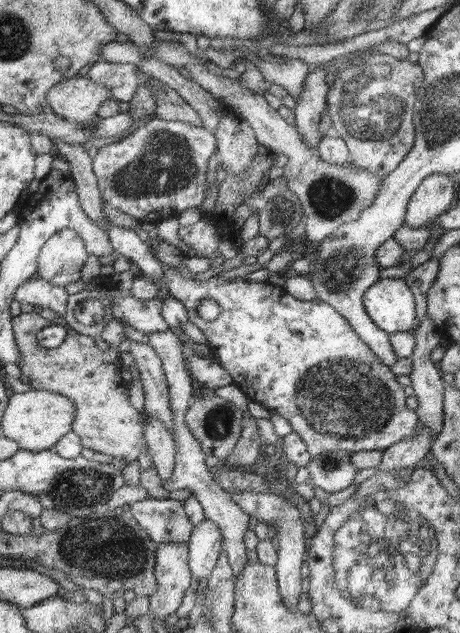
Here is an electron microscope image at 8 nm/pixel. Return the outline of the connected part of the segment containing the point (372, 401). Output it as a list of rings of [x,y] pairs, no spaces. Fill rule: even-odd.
[[[111,223],[106,230],[108,239],[111,246],[118,254],[123,255],[132,263],[136,272],[142,272],[145,278],[153,280],[153,282],[160,286],[168,286],[169,294],[177,298],[185,305],[189,312],[188,321],[197,325],[205,334],[207,342],[209,342],[209,348],[215,352],[216,361],[232,376],[234,384],[241,389],[251,401],[259,402],[265,408],[269,409],[272,413],[277,413],[286,418],[292,426],[292,429],[303,439],[303,443],[307,446],[307,451],[311,457],[315,457],[324,453],[331,453],[335,450],[343,450],[352,453],[353,451],[385,451],[387,448],[394,446],[395,443],[403,441],[404,438],[414,436],[418,431],[419,422],[417,413],[413,409],[409,409],[405,405],[407,396],[405,395],[404,387],[397,381],[397,375],[381,362],[381,359],[367,346],[367,343],[359,338],[358,333],[353,329],[344,315],[339,314],[337,310],[328,302],[320,301],[319,299],[310,300],[309,302],[303,300],[297,300],[294,296],[291,296],[284,288],[270,285],[268,282],[250,282],[245,277],[229,278],[224,277],[211,277],[205,281],[195,281],[194,279],[186,279],[181,277],[176,271],[175,266],[166,266],[159,262],[155,257],[153,247],[150,242],[142,242],[141,238],[137,235],[138,231],[128,229],[127,227],[117,226],[115,223]],[[210,298],[217,302],[220,308],[220,316],[214,321],[209,319],[203,319],[198,313],[197,307],[202,300]]]

